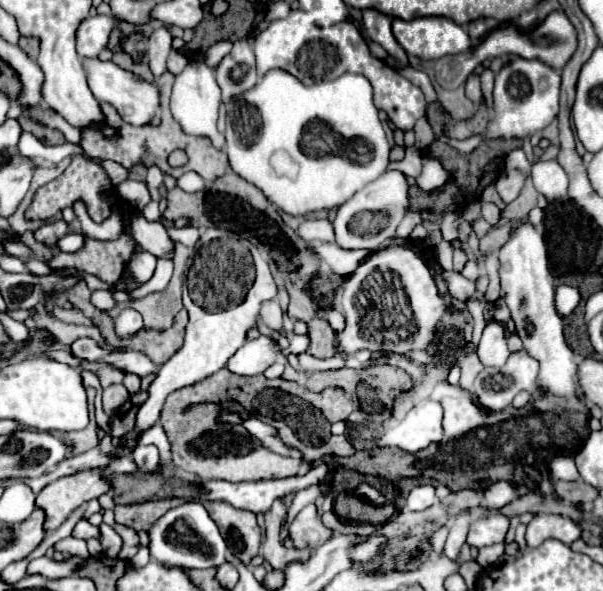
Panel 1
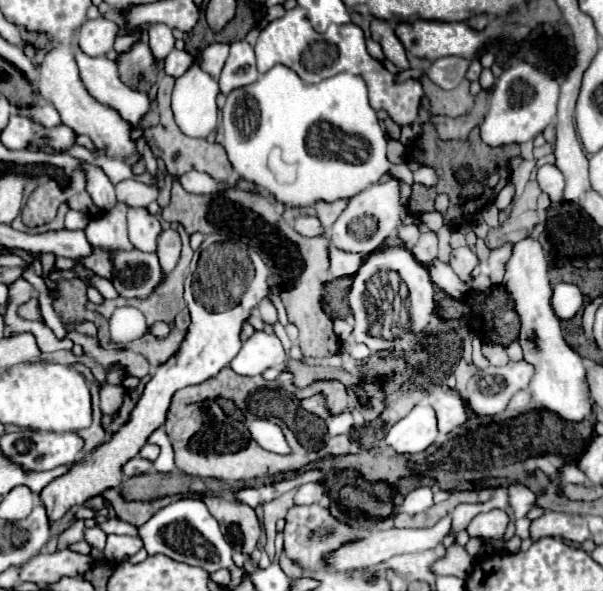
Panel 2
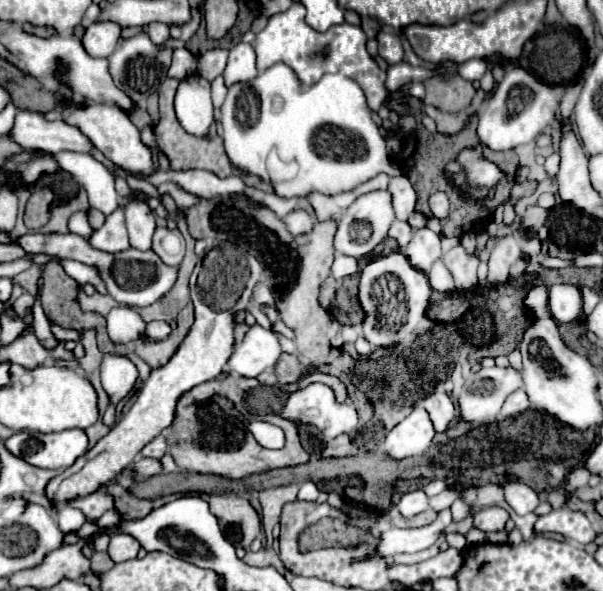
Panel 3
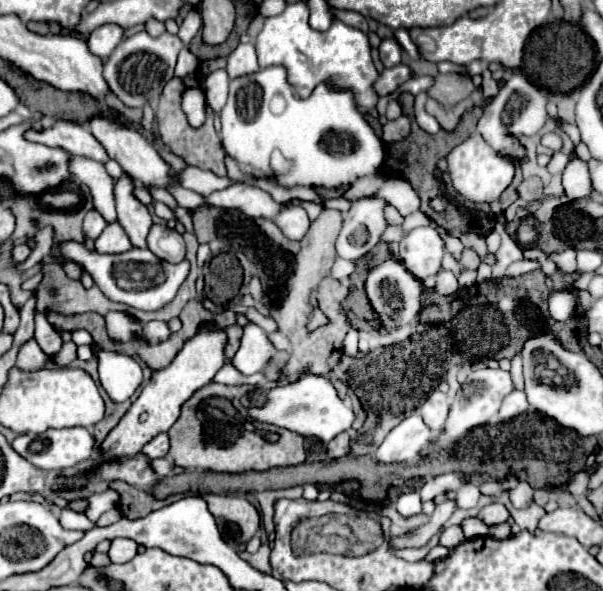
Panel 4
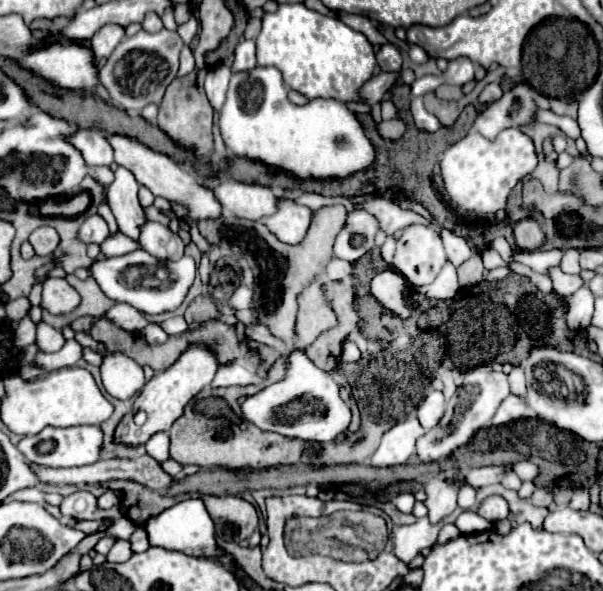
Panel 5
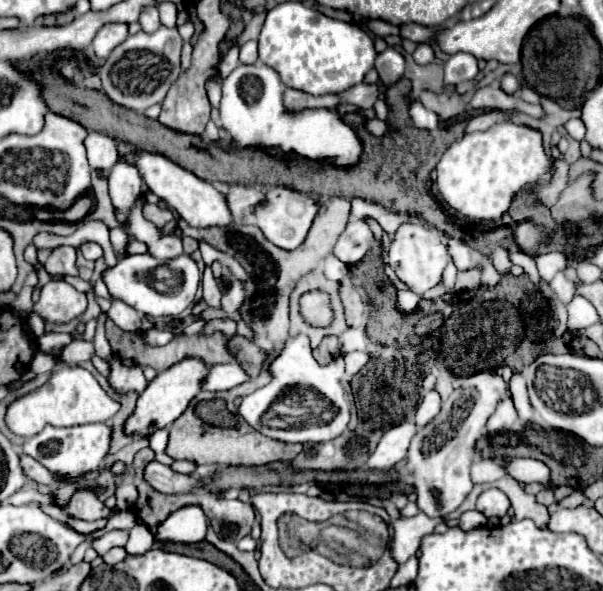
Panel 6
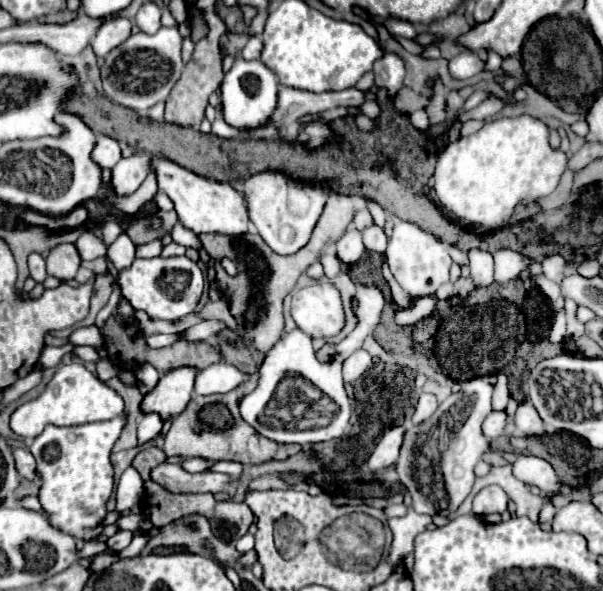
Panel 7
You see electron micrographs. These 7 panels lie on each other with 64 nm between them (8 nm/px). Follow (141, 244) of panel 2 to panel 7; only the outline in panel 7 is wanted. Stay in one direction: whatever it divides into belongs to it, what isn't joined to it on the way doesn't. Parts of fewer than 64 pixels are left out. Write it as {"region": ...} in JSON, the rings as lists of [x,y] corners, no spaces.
{"region":[[[134,152],[126,158],[122,158],[114,168],[112,168],[112,184],[114,192],[118,196],[132,194],[140,188],[144,178],[148,176],[152,168],[152,156],[144,152]]]}

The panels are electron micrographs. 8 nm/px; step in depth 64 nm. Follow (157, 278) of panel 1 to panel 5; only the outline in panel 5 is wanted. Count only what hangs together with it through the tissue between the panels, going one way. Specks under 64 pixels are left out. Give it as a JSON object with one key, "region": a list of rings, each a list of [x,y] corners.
{"region":[[[144,222],[140,226],[138,242],[142,248],[158,260],[180,260],[184,256],[184,244],[178,234],[172,234],[168,226],[158,222]]]}

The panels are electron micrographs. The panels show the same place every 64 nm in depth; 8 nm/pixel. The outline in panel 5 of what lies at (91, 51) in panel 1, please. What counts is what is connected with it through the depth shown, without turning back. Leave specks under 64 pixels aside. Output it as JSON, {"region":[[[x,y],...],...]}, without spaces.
{"region":[[[106,24],[104,28],[100,28],[96,32],[96,36],[90,40],[90,48],[94,52],[94,56],[98,60],[108,58],[112,54],[112,50],[120,44],[120,40],[124,38],[124,28],[118,24]]]}

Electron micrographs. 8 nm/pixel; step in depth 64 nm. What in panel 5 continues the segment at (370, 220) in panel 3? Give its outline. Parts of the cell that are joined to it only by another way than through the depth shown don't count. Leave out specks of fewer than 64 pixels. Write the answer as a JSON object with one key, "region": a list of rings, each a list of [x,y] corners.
{"region":[[[356,210],[348,214],[346,226],[336,238],[334,256],[346,262],[356,262],[366,252],[374,248],[374,236],[378,232],[378,220],[364,210]]]}

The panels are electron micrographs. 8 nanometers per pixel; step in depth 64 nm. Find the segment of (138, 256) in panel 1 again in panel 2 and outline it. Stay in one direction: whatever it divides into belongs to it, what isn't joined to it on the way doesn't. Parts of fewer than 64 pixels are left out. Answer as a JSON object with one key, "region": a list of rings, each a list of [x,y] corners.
{"region":[[[136,248],[128,252],[122,250],[116,252],[112,264],[112,286],[120,298],[146,300],[164,284],[164,274],[156,254],[140,252]]]}

